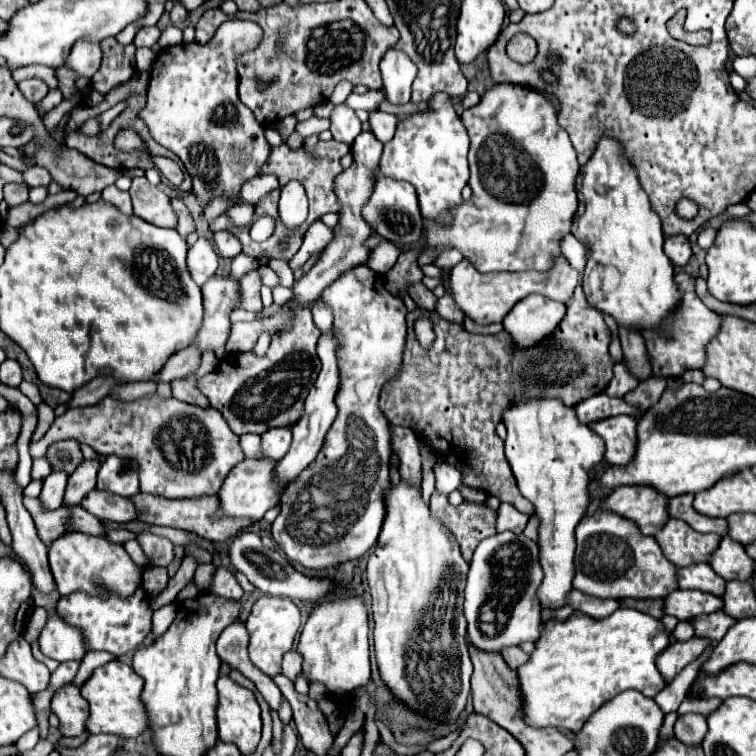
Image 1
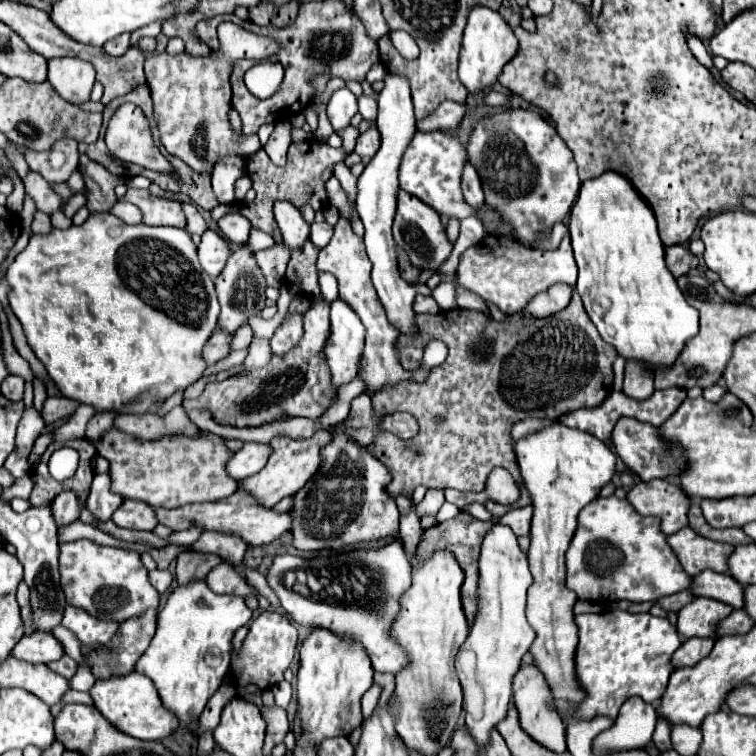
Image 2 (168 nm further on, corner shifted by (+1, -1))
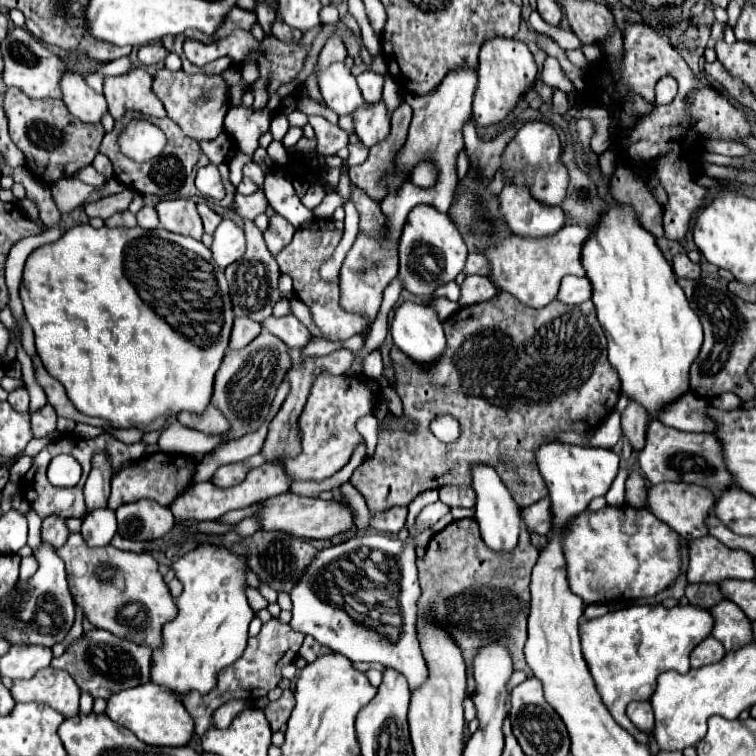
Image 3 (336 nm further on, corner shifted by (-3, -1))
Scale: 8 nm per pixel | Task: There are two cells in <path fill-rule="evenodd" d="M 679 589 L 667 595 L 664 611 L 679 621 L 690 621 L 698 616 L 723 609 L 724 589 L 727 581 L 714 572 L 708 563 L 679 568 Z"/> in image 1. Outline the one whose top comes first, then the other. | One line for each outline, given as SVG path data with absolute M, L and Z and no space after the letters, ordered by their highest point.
M708 563L679 568L677 577L680 590L700 590L714 596L724 596L727 581L718 576Z
M675 590L667 595L664 611L679 621L690 621L698 616L719 612L723 609L722 597L700 590Z

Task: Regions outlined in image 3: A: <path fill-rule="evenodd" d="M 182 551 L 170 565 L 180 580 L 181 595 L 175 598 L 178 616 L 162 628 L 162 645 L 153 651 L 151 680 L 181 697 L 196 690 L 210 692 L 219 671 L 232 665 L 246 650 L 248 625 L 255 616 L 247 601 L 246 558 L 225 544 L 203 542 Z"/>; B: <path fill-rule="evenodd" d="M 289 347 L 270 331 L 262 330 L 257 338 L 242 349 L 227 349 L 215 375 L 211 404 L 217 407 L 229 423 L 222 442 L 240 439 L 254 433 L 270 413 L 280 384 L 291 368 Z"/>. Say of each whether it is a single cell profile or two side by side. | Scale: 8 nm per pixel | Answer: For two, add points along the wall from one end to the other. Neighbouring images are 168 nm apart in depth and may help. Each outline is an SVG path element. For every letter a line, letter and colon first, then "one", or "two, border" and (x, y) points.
A: one
B: one

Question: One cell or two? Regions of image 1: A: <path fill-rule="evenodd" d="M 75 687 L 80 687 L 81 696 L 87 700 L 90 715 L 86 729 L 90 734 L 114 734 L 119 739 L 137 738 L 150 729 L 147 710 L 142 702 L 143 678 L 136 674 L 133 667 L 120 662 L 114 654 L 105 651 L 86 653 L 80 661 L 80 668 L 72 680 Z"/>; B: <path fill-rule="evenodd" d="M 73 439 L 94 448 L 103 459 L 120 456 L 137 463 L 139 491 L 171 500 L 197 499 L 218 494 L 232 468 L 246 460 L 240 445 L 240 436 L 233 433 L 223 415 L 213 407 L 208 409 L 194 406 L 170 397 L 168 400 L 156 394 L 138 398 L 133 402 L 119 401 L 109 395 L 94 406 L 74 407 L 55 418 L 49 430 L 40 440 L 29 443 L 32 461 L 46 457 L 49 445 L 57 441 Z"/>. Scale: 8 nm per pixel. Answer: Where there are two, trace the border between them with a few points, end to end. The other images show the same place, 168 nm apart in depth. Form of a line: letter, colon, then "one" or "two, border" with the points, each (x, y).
A: two, border (116, 658), (100, 665), (82, 684), (82, 687)
B: one

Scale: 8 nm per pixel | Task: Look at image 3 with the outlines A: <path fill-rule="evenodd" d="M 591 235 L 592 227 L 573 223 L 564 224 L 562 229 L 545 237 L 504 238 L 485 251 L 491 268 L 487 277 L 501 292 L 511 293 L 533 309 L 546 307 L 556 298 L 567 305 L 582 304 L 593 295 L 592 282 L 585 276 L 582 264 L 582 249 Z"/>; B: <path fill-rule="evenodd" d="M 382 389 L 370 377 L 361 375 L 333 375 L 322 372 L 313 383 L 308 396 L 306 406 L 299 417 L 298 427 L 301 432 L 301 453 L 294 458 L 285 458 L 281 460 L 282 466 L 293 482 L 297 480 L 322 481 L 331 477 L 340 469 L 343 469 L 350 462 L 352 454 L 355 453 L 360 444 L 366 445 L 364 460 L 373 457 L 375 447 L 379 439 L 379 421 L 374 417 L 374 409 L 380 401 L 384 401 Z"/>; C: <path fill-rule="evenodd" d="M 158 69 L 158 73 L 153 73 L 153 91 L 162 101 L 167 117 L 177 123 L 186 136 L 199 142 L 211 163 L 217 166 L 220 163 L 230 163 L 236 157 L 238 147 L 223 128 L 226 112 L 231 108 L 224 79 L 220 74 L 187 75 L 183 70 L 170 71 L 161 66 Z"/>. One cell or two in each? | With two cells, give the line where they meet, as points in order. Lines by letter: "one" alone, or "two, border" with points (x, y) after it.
A: two, border (584, 276), (565, 275), (561, 279), (557, 297)
B: two, border (372, 414), (363, 416), (355, 425), (365, 443)
C: two, border (223, 128), (214, 138), (198, 141)

